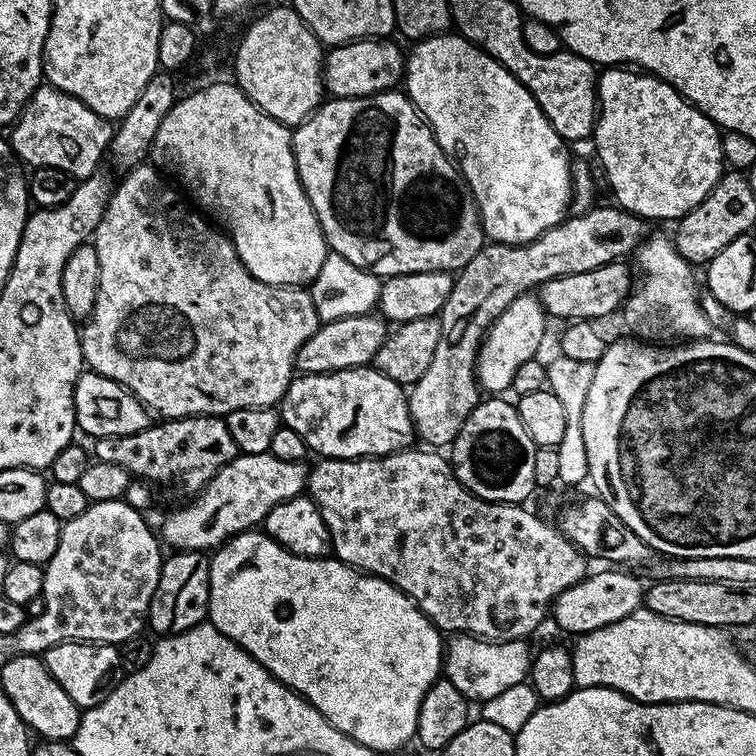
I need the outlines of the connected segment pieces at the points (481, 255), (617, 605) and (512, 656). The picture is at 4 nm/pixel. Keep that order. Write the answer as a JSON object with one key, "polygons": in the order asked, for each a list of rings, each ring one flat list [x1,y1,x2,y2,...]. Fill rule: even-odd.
{"polygons":[[[593,206,586,212,569,215,561,224,546,230,537,240,531,240,528,244,485,243,484,247,478,250,478,254,474,254,474,258,470,258,470,262,466,262,466,266,455,273,450,298,446,298,438,314,442,335,438,338,438,347,434,349,434,359,430,361,426,374,422,374,422,378,418,378,418,382,411,385,407,393,412,425,416,427,416,436,428,443,425,445,436,450,447,449,462,430,466,418,477,404,481,403,482,389,476,383,476,359,480,353,480,344,488,334,488,327,499,318,502,310,506,310,506,306,510,306,510,302,547,280,566,274,582,274,598,270,598,266,623,261,640,247,640,243,650,232,644,217,625,212,619,206,611,207]],[[608,566,605,572,596,572,596,570,589,571,588,575,582,577,577,584,570,586,566,590,562,590,562,594,558,594,558,598,552,602,550,609,550,620,553,620,558,627,564,632,573,632,573,637,579,638,585,636,587,632,593,632,594,630,602,630,602,626,610,626,610,622,622,622,622,618,626,618,630,614,634,614,634,610,638,610,644,603,644,589,646,587,645,581,640,581,638,577,632,572,624,572,628,570,621,570,616,566]],[[452,634,447,637,444,649,443,675,470,702,483,702,510,690,510,686,525,683,532,669,533,649,528,649,529,641,523,640,486,640,482,636]]]}

